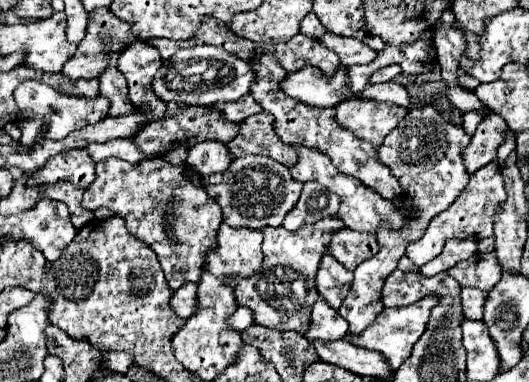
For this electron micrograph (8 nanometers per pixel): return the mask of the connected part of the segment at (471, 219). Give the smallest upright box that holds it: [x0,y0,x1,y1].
[405,161,507,265]

